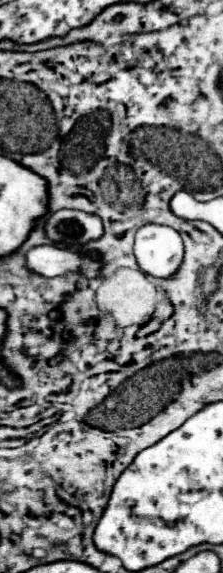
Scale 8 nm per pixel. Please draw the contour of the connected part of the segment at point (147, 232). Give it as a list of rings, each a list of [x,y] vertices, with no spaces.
[[[144,225],[136,231],[134,255],[138,265],[144,265],[146,273],[162,277],[162,273],[172,271],[172,265],[168,269],[168,253],[184,255],[182,237],[178,231],[166,225]]]

